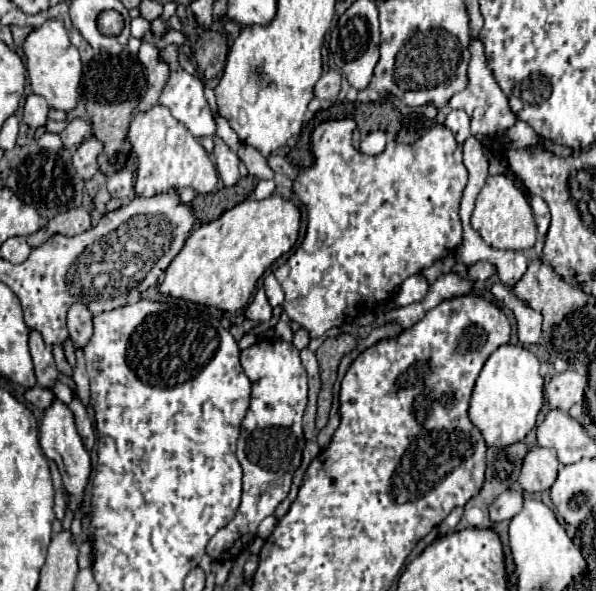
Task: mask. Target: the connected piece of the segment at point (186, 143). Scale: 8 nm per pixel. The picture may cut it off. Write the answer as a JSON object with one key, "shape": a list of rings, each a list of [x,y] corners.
{"shape":[[[154,105],[146,113],[136,113],[130,123],[128,139],[138,157],[138,171],[136,171],[138,197],[154,197],[170,189],[182,191],[186,187],[192,187],[196,193],[216,191],[218,175],[212,159],[206,155],[200,141],[194,139],[190,131],[170,115],[168,107]]]}

